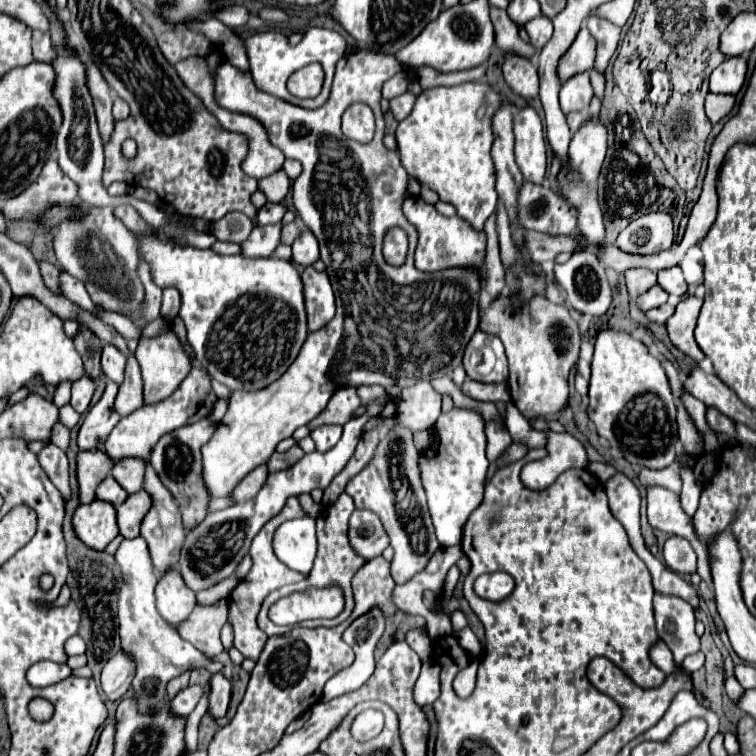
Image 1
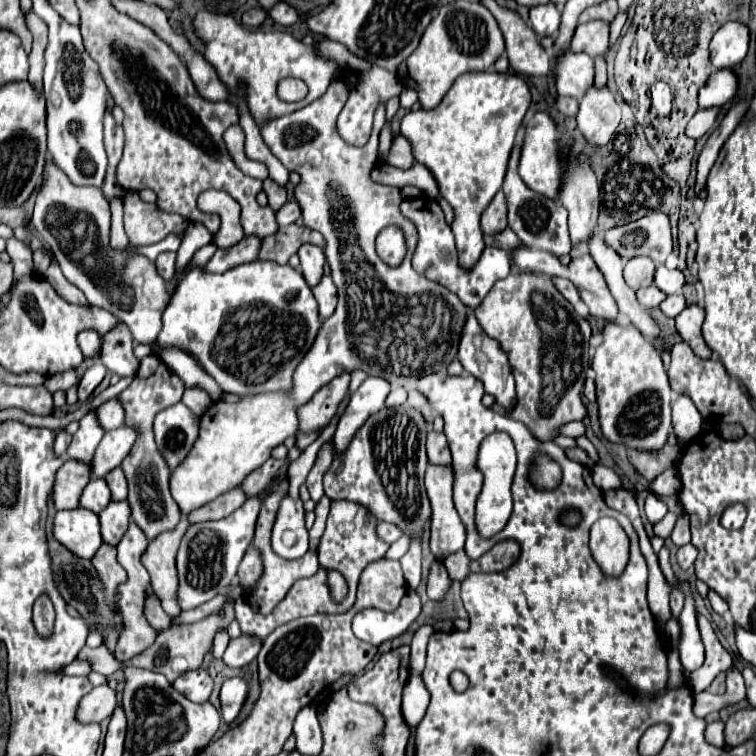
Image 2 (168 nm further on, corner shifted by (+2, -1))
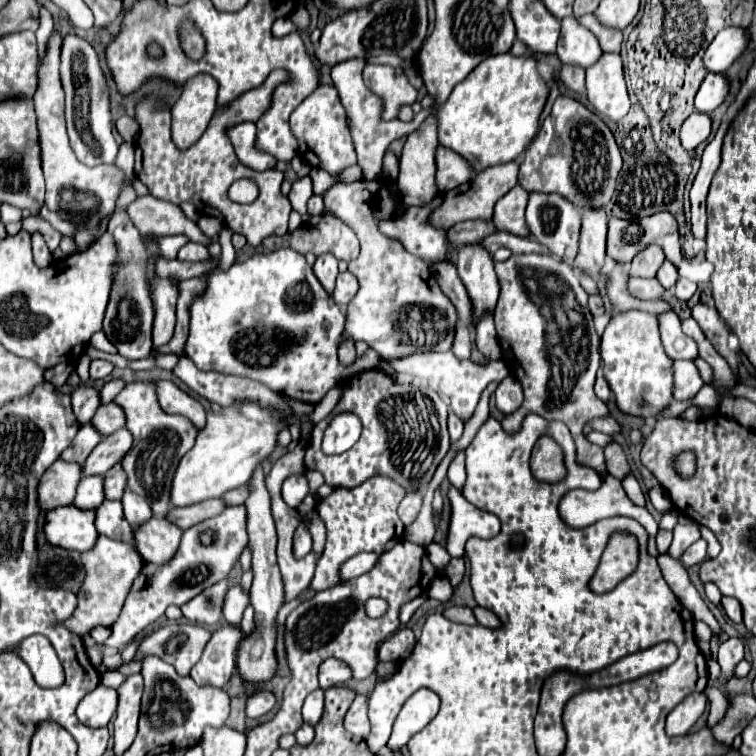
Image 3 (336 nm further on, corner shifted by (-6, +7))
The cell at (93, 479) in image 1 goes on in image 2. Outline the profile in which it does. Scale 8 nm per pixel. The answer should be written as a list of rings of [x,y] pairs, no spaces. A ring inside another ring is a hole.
[[[66,460],[62,468],[58,468],[52,488],[52,502],[56,510],[78,508],[80,494],[90,480],[90,466],[78,460]]]

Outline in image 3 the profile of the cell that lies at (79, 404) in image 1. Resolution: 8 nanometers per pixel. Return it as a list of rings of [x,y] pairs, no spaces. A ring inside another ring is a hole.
[[[92,360],[92,364],[90,364],[90,378],[92,380],[106,378],[112,370],[114,370],[112,362],[108,362],[108,360]]]

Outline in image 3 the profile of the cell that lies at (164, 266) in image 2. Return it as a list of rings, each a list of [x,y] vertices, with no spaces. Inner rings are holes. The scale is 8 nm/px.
[[[188,242],[178,252],[178,260],[182,260],[182,262],[198,262],[198,260],[208,260],[208,258],[210,258],[210,254],[208,254],[206,246],[196,244],[196,242]]]

